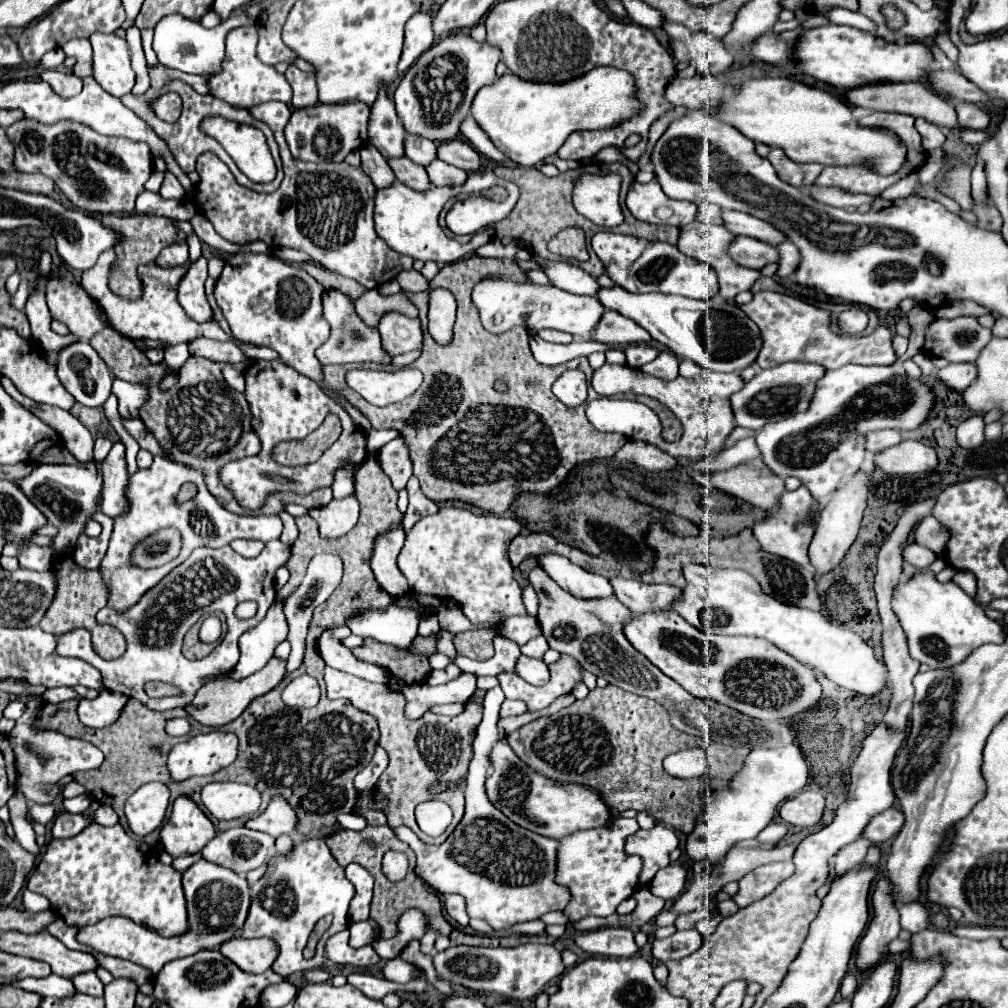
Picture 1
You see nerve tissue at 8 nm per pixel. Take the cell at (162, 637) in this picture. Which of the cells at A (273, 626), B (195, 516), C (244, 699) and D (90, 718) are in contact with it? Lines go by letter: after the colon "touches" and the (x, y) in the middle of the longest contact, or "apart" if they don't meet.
A: touches (238, 644)
B: touches (165, 576)
C: touches (195, 693)
D: touches (116, 692)

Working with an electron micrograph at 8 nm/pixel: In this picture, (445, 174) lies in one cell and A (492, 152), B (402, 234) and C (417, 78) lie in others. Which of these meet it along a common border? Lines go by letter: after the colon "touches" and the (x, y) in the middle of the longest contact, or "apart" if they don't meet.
A: apart
B: touches (451, 186)
C: apart

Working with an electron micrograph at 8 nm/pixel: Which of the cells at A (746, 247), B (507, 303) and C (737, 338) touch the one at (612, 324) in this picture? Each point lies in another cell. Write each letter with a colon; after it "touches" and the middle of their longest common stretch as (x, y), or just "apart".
A: apart
B: touches (597, 324)
C: touches (631, 319)

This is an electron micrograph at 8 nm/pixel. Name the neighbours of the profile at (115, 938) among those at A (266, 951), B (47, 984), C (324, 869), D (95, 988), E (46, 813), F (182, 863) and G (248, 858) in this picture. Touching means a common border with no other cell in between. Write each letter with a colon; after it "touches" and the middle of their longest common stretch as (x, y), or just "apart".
A: touches (227, 940)
B: apart
C: touches (248, 909)
D: apart
E: apart
F: touches (191, 864)
G: touches (223, 866)

